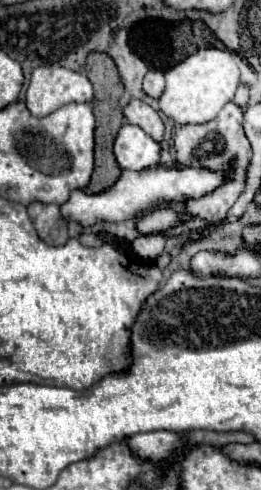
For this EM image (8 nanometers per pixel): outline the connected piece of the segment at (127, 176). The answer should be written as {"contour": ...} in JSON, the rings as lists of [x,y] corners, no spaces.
{"contour":[[[172,161],[166,165],[146,167],[142,171],[126,171],[124,169],[122,175],[118,177],[118,181],[112,187],[104,189],[102,193],[90,195],[82,189],[70,191],[68,201],[60,205],[60,215],[66,221],[76,221],[84,229],[98,223],[98,221],[120,223],[120,221],[128,221],[128,219],[136,219],[152,207],[160,207],[160,205],[168,205],[168,203],[186,203],[188,199],[200,199],[230,179],[234,179],[232,165],[230,165],[230,169],[212,171],[208,167],[180,165],[178,161]]]}

